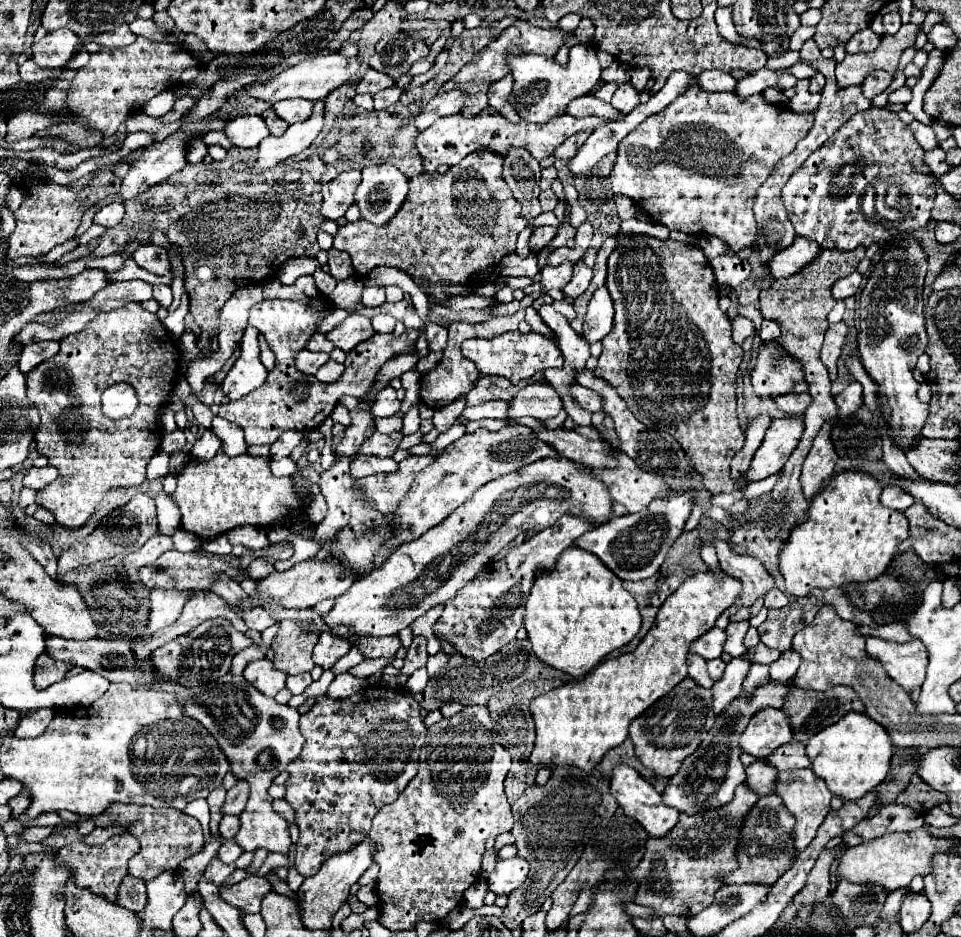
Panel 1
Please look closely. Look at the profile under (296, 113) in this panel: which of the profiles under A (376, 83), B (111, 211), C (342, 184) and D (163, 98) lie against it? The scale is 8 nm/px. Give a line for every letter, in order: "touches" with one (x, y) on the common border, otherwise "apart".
A: apart
B: apart
C: apart
D: apart

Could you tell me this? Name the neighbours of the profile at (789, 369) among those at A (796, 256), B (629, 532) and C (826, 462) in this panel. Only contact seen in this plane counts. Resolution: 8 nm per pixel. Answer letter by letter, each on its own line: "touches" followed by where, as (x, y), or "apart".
A: apart
B: apart
C: apart

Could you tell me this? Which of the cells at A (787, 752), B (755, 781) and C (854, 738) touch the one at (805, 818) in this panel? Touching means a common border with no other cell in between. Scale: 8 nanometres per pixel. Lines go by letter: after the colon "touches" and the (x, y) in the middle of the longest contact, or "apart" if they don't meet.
A: touches (793, 770)
B: touches (774, 784)
C: touches (822, 780)

